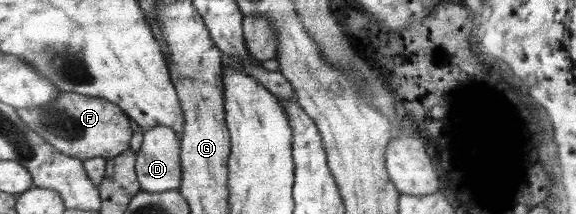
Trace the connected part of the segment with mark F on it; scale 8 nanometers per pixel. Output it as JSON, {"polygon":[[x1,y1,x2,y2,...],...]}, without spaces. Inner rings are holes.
{"polygon":[[60,92,59,97,45,107,16,108,23,113,23,122,37,132,57,150,67,155,77,156,83,162,94,157,106,160,130,148,133,129,130,117,116,103,103,98,92,98,81,94]]}

